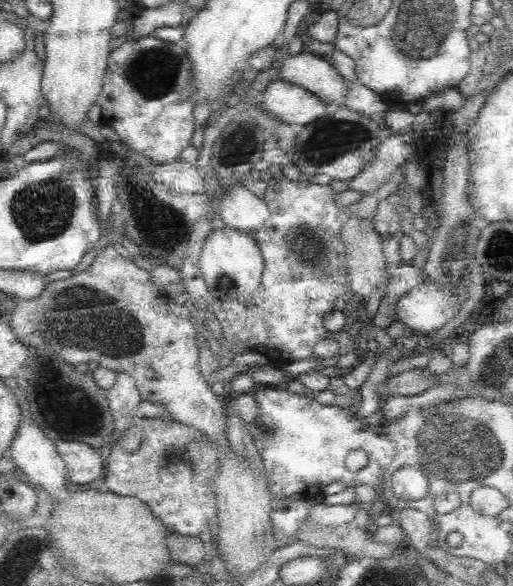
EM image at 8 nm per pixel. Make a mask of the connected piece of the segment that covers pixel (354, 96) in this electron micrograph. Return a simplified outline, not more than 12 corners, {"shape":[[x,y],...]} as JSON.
{"shape":[[346,81],[346,107],[380,118],[389,110],[384,98],[359,81]]}

